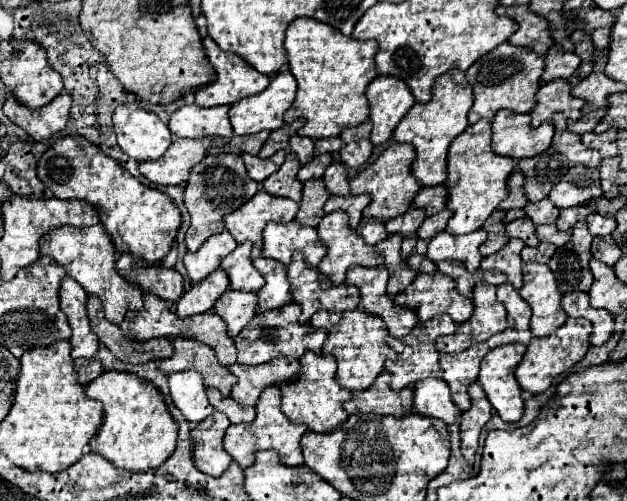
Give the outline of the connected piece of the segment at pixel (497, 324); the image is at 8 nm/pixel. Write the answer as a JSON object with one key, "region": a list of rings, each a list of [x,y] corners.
{"region":[[[476,283],[472,291],[472,303],[472,317],[456,333],[436,339],[436,349],[440,355],[460,353],[474,343],[488,341],[492,335],[506,329],[506,309],[496,299],[496,287],[488,283]]]}

